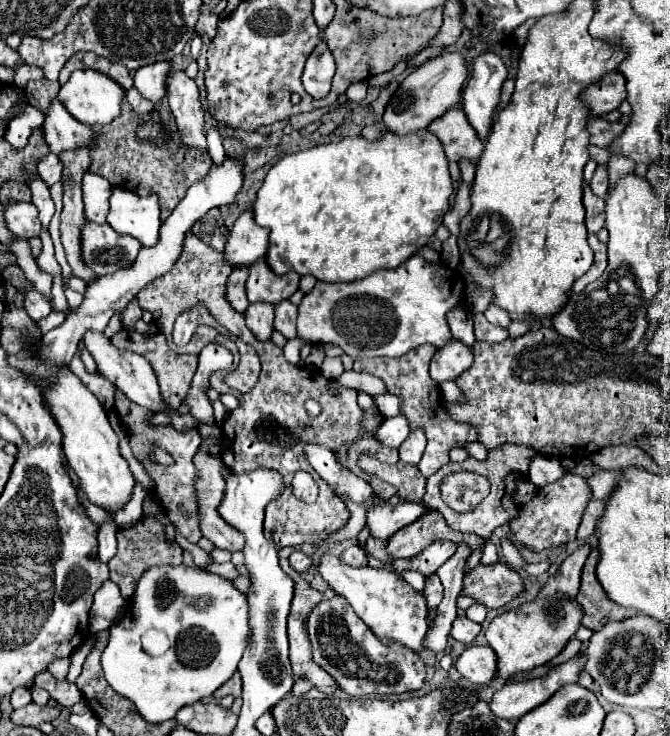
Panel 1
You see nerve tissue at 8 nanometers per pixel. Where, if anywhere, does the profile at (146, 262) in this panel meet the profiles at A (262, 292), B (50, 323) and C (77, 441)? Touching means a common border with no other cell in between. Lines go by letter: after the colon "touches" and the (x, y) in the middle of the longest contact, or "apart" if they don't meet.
A: apart
B: touches (55, 328)
C: touches (43, 376)

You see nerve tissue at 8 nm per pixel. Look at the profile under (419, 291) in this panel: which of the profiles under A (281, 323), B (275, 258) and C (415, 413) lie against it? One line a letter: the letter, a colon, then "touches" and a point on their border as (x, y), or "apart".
A: touches (296, 321)
B: touches (366, 275)
C: touches (396, 357)

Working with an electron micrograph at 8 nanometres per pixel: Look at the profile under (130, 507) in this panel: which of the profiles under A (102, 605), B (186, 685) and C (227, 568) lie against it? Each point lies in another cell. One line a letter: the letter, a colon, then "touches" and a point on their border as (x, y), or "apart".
A: apart
B: apart
C: apart

